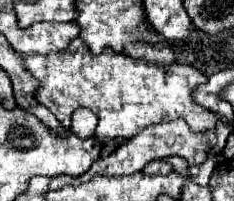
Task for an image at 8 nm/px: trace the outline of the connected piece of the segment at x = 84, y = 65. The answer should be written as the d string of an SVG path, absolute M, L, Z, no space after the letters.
M80 38L70 42L66 50L46 56L26 54L22 60L26 72L40 84L34 94L36 100L50 108L64 128L70 128L70 118L76 108L88 108L98 116L98 138L132 138L150 124L176 118L184 118L196 132L214 128L218 122L218 116L192 100L194 88L206 82L206 76L192 66L174 64L170 72L164 72L146 62L122 58L122 54L110 48L102 50L102 54L92 54Z

